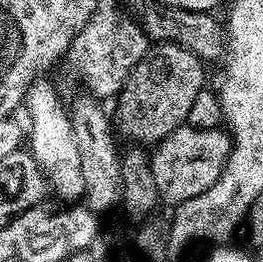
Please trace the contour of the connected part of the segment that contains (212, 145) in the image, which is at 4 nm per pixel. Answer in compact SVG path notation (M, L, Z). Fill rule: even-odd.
M185 123L157 142L151 153L151 170L160 202L167 204L168 201L171 207L178 207L201 191L207 191L221 177L230 162L233 152L230 136L232 134L223 127L202 129Z

